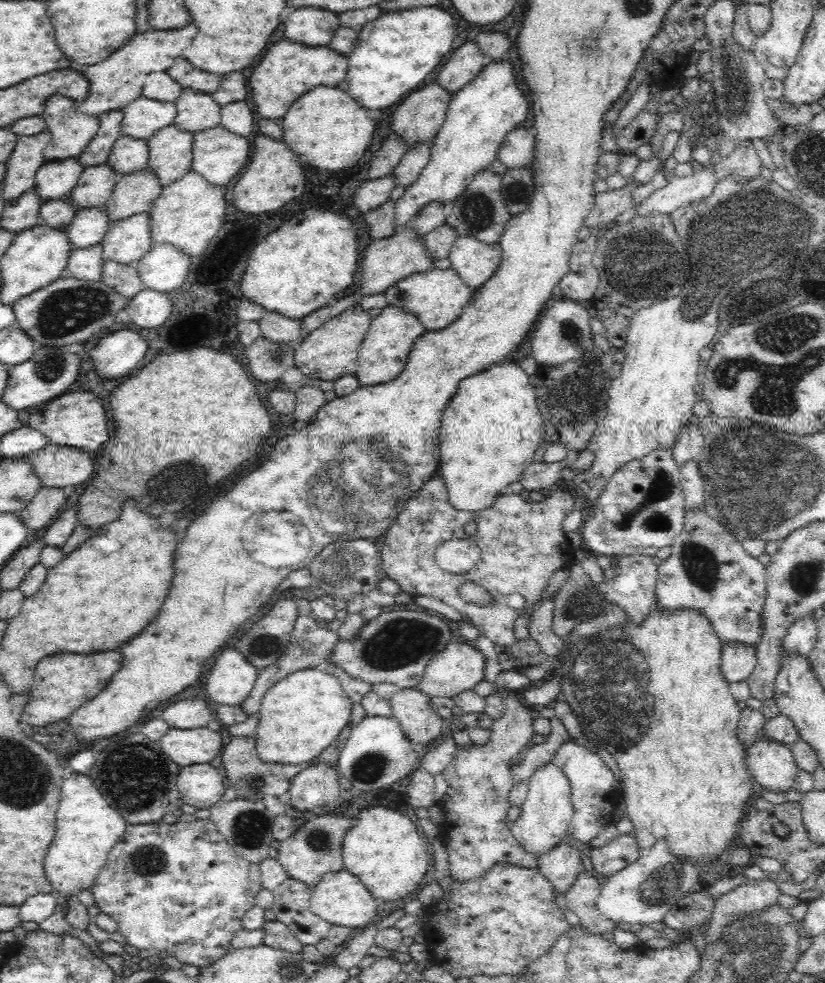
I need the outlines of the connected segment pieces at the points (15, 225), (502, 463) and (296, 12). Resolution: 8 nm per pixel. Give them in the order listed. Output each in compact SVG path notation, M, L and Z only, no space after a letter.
M29 188L20 198L7 202L2 214L1 228L20 234L41 224L40 212L43 204L38 189Z
M509 357L458 383L458 390L448 402L437 430L440 465L436 472L444 477L448 488L448 501L456 509L479 511L488 508L494 497L498 493L508 491L509 484L518 481L520 473L534 462L535 452L542 440L542 413L528 376L528 373Z
M300 6L286 12L284 38L310 46L328 44L340 26L338 13L316 6Z

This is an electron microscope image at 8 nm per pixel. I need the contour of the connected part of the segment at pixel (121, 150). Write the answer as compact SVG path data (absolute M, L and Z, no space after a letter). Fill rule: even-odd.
M124 134L116 140L107 158L108 163L122 176L146 169L148 160L150 160L150 149L147 139Z

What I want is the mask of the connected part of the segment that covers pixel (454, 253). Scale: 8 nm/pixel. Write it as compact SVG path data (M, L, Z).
M458 236L450 255L452 268L471 289L480 288L496 272L503 256L499 242L489 244L474 236Z

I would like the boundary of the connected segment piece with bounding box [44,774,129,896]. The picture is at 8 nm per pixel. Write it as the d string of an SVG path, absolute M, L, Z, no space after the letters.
M76 774L66 780L62 786L62 802L58 810L58 834L46 854L44 868L53 890L69 896L89 888L100 870L106 866L110 850L120 842L128 826L127 819L106 802L102 792L94 786L92 778Z

